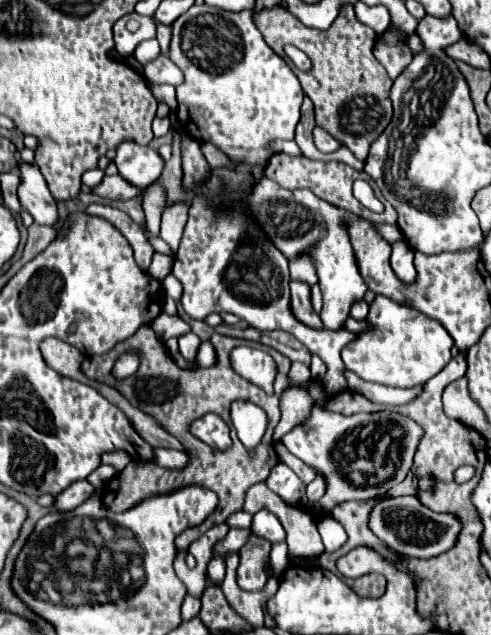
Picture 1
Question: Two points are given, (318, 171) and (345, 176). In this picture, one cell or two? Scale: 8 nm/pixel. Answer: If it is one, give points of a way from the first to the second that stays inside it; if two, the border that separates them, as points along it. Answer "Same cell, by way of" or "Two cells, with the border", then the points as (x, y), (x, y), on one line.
Same cell, by way of (331, 182)

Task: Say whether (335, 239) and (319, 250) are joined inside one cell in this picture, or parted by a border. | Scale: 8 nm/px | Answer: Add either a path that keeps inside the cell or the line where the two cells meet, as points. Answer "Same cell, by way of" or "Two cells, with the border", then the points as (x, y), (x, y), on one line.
Same cell, by way of (325, 241)

